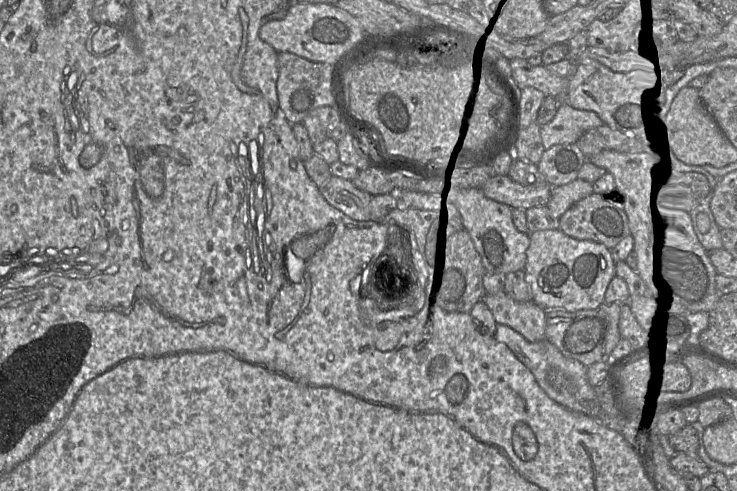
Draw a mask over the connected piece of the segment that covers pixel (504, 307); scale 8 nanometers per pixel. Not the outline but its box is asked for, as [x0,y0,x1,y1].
[482,291,546,342]

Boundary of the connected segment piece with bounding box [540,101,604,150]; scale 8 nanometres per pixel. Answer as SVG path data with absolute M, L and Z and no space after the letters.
M561 101L552 121L541 126L542 144L545 150L558 144L575 144L585 132L603 125L595 113L574 109Z

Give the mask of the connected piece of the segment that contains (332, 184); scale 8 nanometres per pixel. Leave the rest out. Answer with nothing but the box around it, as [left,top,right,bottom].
[319,176,371,221]

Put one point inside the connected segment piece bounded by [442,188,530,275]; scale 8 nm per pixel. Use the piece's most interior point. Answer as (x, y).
(502, 247)

